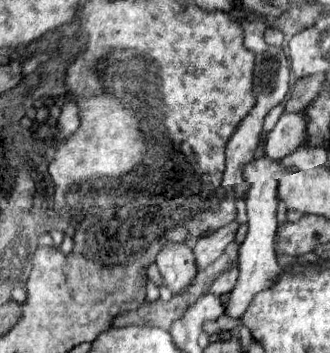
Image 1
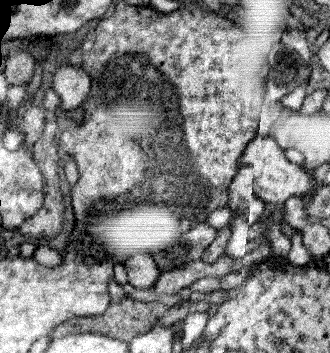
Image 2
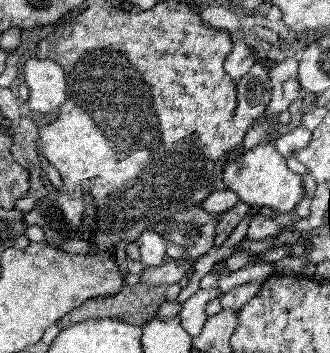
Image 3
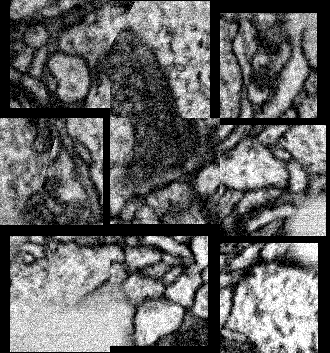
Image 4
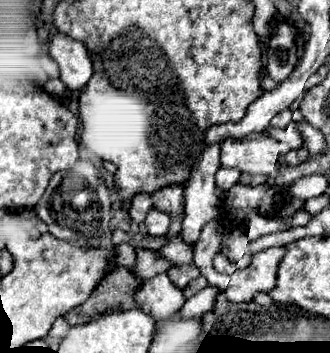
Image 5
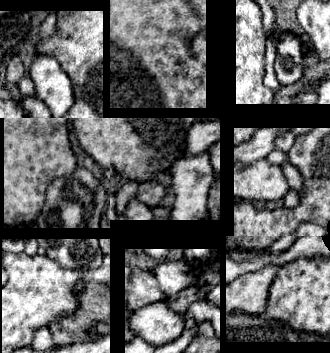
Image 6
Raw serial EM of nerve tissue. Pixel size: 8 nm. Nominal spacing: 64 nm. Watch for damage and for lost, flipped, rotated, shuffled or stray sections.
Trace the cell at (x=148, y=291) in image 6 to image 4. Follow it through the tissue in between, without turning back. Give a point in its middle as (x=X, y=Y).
(x=138, y=258)

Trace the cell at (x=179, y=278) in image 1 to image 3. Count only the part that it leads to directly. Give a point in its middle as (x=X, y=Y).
(x=153, y=250)

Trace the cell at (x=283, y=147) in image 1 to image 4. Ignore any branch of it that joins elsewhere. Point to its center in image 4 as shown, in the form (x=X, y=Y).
(x=269, y=138)

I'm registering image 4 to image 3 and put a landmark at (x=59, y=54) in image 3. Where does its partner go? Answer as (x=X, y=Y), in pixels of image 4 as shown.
(x=86, y=48)

